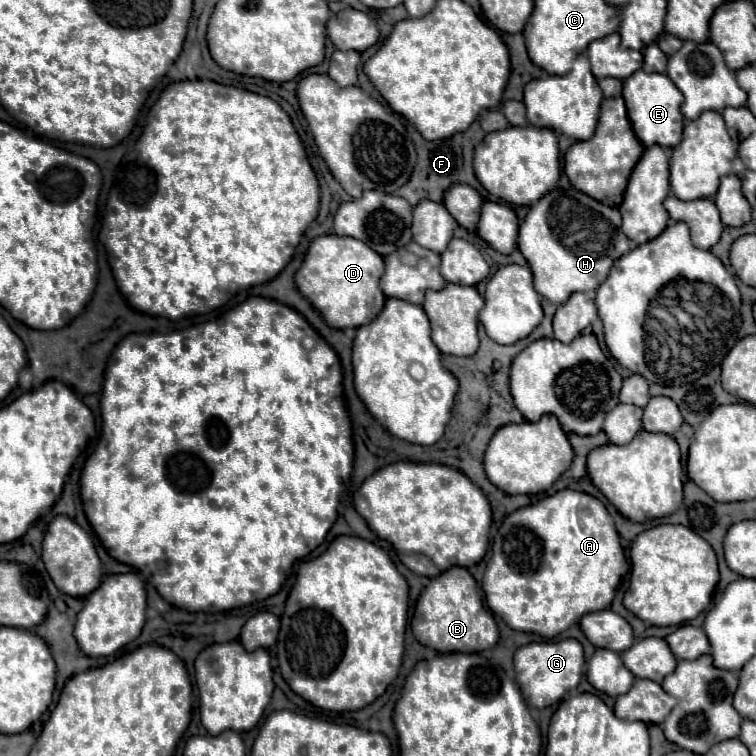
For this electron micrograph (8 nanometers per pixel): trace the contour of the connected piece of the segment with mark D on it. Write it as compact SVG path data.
M322 235L310 243L304 263L294 275L294 281L298 291L314 305L314 309L332 329L346 329L362 327L382 311L386 303L386 297L378 285L382 271L382 257L366 247L366 243L350 237Z

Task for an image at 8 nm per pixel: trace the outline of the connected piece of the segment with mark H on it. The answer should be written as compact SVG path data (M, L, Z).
M556 187L530 207L526 219L520 225L518 249L532 269L534 289L554 305L562 305L574 291L594 291L606 279L612 263L630 251L630 239L622 231L622 219L616 207L598 203L582 191L564 191Z

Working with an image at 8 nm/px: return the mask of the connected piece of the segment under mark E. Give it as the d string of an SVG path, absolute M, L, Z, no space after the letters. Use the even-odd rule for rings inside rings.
M636 71L630 75L630 79L624 81L624 101L626 101L626 111L628 119L632 121L634 133L638 139L642 139L644 147L660 145L660 147L676 147L682 141L682 127L684 127L684 117L680 113L682 105L682 93L678 87L670 81L668 75L660 73L646 73L646 71Z

